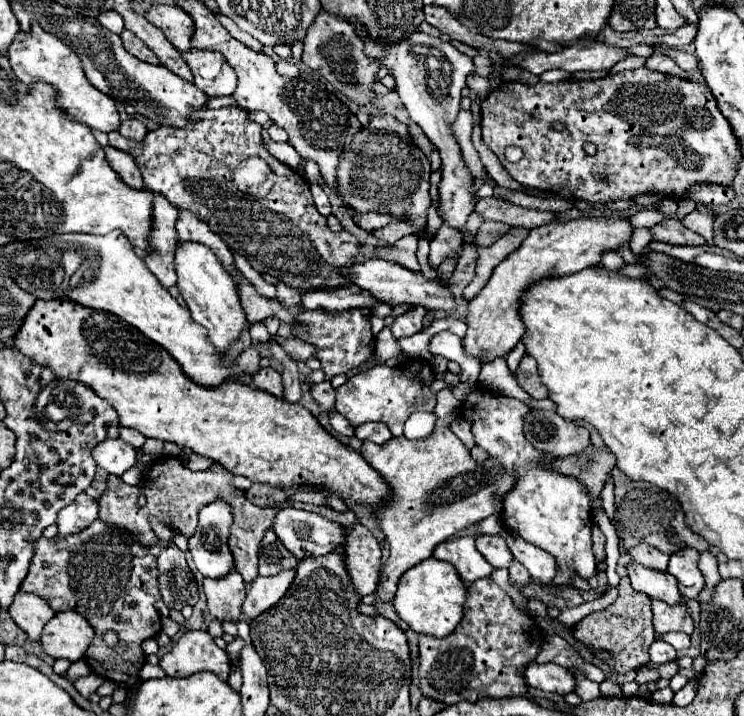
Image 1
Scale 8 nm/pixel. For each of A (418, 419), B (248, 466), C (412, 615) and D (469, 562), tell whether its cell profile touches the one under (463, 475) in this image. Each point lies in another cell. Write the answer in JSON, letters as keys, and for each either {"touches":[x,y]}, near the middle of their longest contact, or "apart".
{"A":{"touches":[428,435]},"B":{"touches":[379,475]},"C":{"touches":[406,571]},"D":{"touches":[439,543]}}

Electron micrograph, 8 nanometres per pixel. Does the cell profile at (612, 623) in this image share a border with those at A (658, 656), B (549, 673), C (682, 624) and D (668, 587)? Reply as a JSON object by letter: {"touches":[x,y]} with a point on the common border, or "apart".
{"A":{"touches":[649,648]},"B":"apart","C":{"touches":[652,618]},"D":{"touches":[636,589]}}

